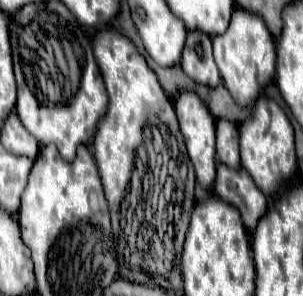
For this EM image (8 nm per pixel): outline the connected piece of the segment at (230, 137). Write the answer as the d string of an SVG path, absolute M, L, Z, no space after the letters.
M224 119L216 123L216 155L218 155L218 161L224 165L230 165L230 169L240 167L238 127Z

